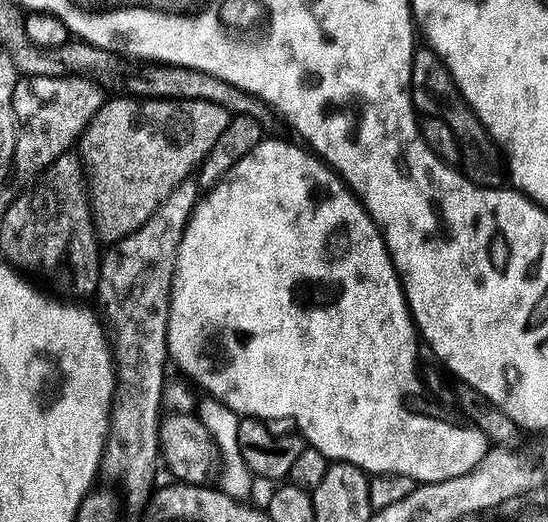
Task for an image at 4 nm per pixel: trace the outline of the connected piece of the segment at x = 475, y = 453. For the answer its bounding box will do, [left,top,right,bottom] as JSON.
[168,140,490,483]

